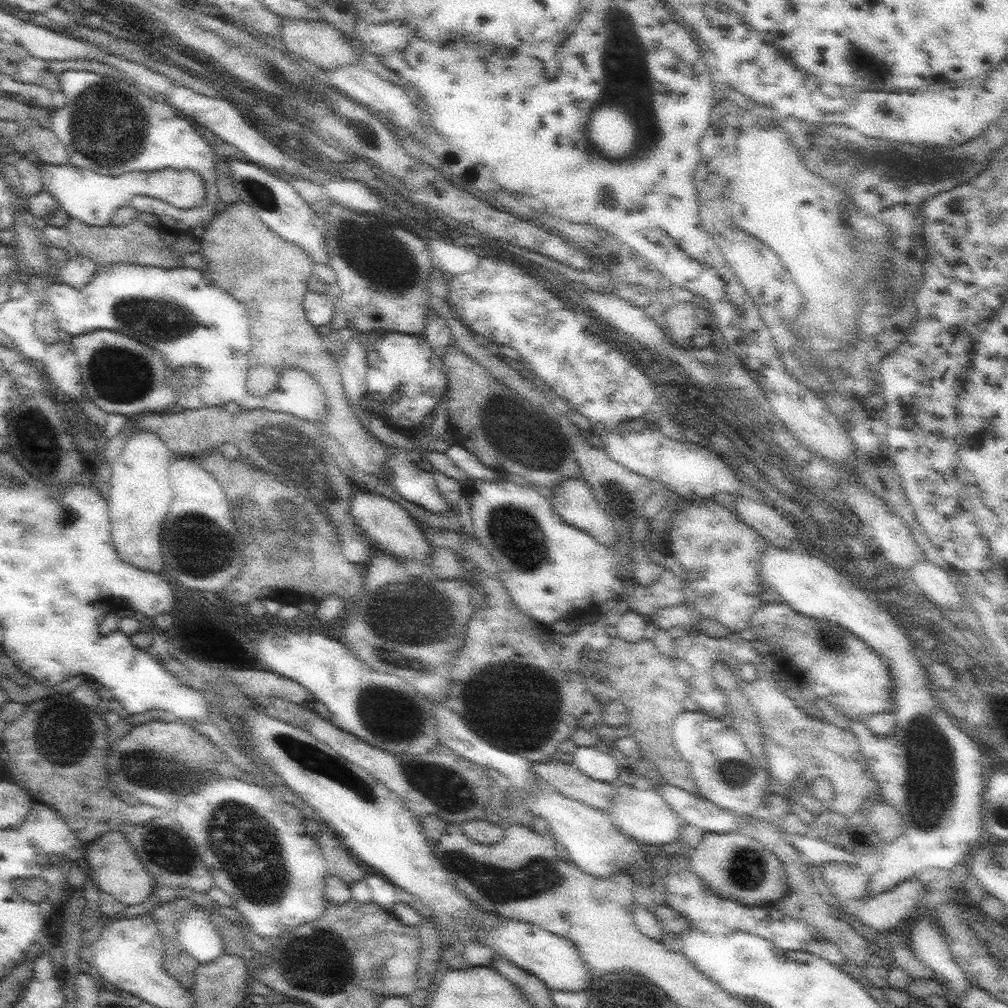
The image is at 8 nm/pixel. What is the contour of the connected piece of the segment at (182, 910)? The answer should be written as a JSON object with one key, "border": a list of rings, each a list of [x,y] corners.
{"border":[[[177,898],[173,902],[159,904],[149,916],[155,920],[159,934],[165,944],[163,954],[163,970],[173,976],[179,984],[183,984],[189,992],[195,984],[195,972],[197,972],[197,960],[181,946],[177,938],[177,922],[181,916],[189,914],[191,910],[197,910],[199,904],[195,904],[191,898]]]}

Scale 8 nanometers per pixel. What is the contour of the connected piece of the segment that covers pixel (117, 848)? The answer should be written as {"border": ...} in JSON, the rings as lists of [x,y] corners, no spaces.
{"border":[[[107,832],[107,834],[99,836],[97,840],[93,840],[93,844],[85,846],[83,858],[85,858],[87,866],[89,866],[89,874],[91,874],[93,882],[95,882],[95,886],[99,888],[99,892],[109,894],[111,898],[115,898],[117,902],[121,902],[125,908],[127,906],[143,904],[147,900],[153,900],[155,880],[143,868],[141,860],[135,856],[135,850],[129,844],[129,840],[127,840],[125,834]]]}

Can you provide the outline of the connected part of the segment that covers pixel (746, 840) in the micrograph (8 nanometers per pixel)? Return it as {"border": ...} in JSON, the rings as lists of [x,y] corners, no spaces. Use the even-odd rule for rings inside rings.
{"border":[[[707,832],[699,844],[691,848],[689,860],[693,872],[705,880],[719,898],[739,900],[739,904],[747,906],[765,906],[783,898],[785,890],[789,890],[781,860],[763,844],[759,844],[749,832]]]}

